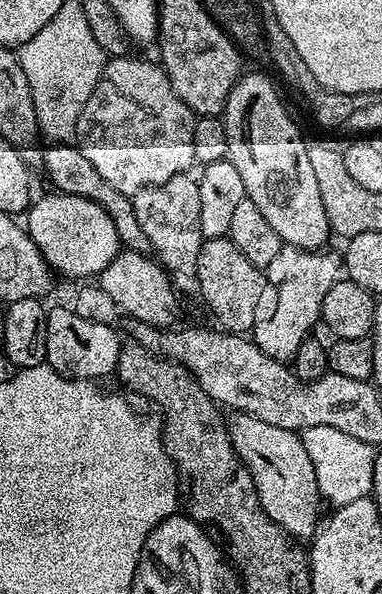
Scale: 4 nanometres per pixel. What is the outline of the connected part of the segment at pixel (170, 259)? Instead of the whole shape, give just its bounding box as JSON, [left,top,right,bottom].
[131,174,203,277]

